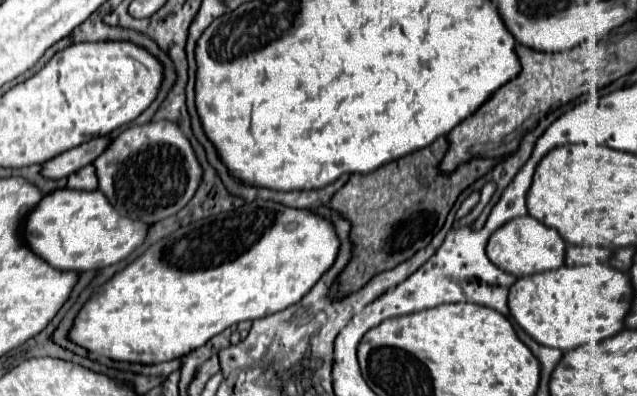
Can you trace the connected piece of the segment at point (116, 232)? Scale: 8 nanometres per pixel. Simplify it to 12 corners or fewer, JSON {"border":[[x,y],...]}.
{"border":[[57,189],[25,217],[29,249],[59,271],[131,255],[147,223],[99,191]]}

